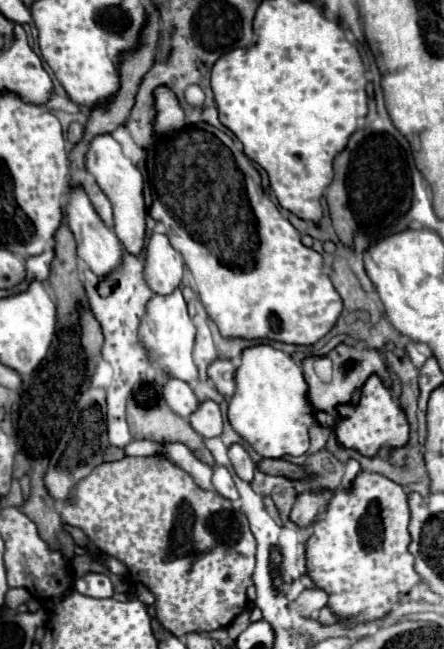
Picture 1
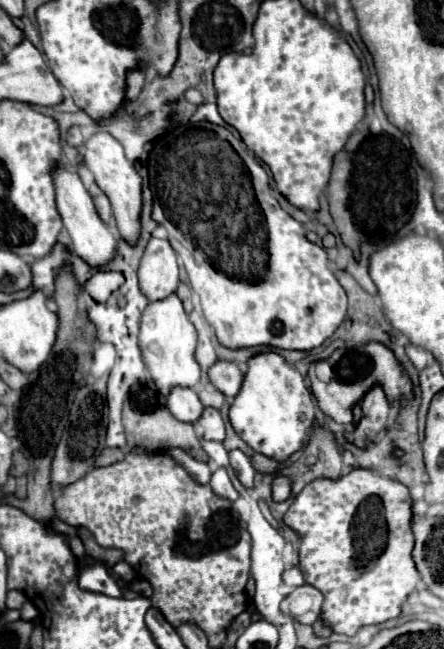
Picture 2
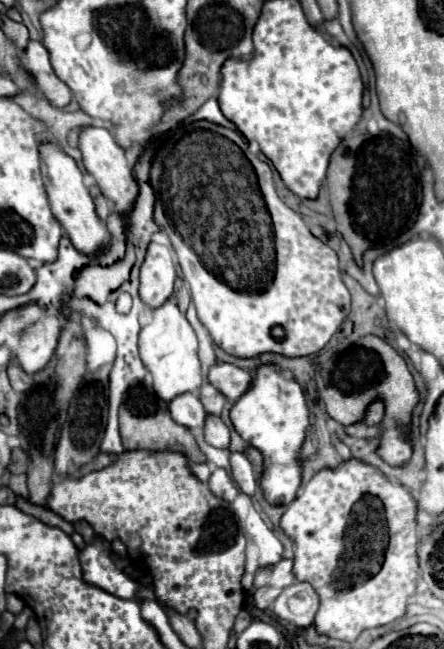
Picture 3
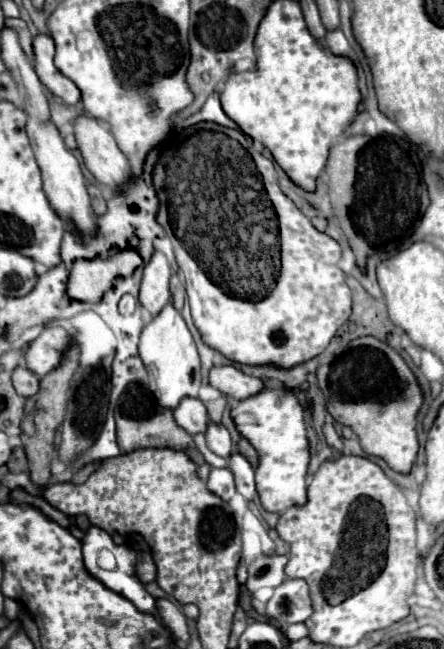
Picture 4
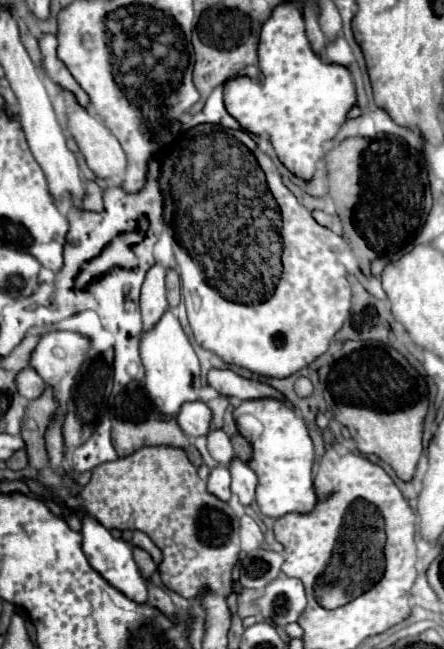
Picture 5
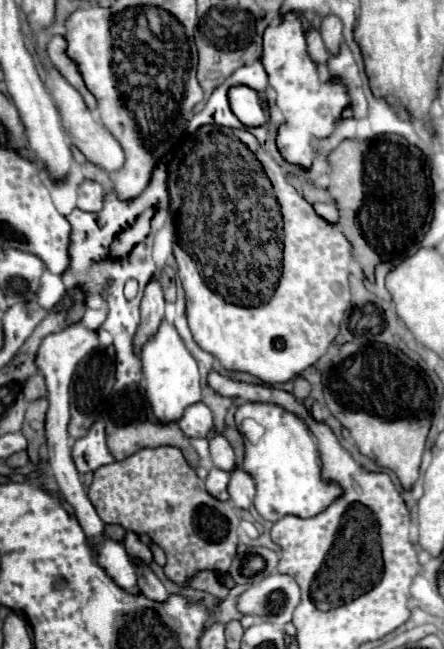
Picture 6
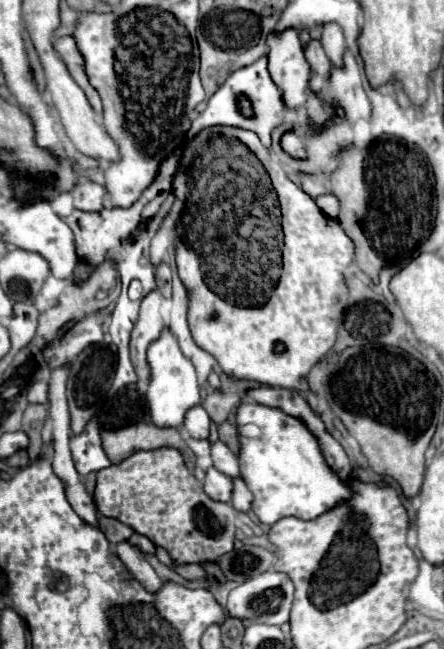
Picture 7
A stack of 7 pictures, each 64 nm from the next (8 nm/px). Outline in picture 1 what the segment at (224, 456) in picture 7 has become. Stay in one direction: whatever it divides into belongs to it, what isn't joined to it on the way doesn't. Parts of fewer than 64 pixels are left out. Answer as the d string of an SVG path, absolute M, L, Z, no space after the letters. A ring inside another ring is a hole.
M202 402L196 410L196 416L190 416L192 428L204 438L214 438L222 434L222 416L216 402Z

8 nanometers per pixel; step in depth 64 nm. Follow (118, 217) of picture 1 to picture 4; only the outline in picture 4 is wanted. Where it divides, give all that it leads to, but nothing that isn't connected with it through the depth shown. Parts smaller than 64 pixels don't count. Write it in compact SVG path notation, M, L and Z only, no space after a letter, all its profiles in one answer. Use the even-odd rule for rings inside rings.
M90 116L74 118L74 134L86 168L110 188L118 188L128 178L128 158L118 148L112 132Z

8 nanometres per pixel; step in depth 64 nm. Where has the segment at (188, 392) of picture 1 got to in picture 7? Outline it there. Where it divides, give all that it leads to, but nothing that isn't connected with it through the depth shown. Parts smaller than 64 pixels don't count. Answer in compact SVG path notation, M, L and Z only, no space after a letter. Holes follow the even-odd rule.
M202 406L192 408L192 412L188 412L188 416L184 420L184 428L190 432L192 438L206 440L210 434L210 418L208 418L206 410Z

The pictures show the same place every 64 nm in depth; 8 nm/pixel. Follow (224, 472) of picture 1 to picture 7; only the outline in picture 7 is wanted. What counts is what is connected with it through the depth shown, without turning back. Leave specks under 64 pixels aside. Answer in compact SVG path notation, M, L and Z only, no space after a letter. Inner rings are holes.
M208 468L206 480L204 480L204 492L216 502L230 502L230 498L232 498L232 478L224 476L216 468Z

